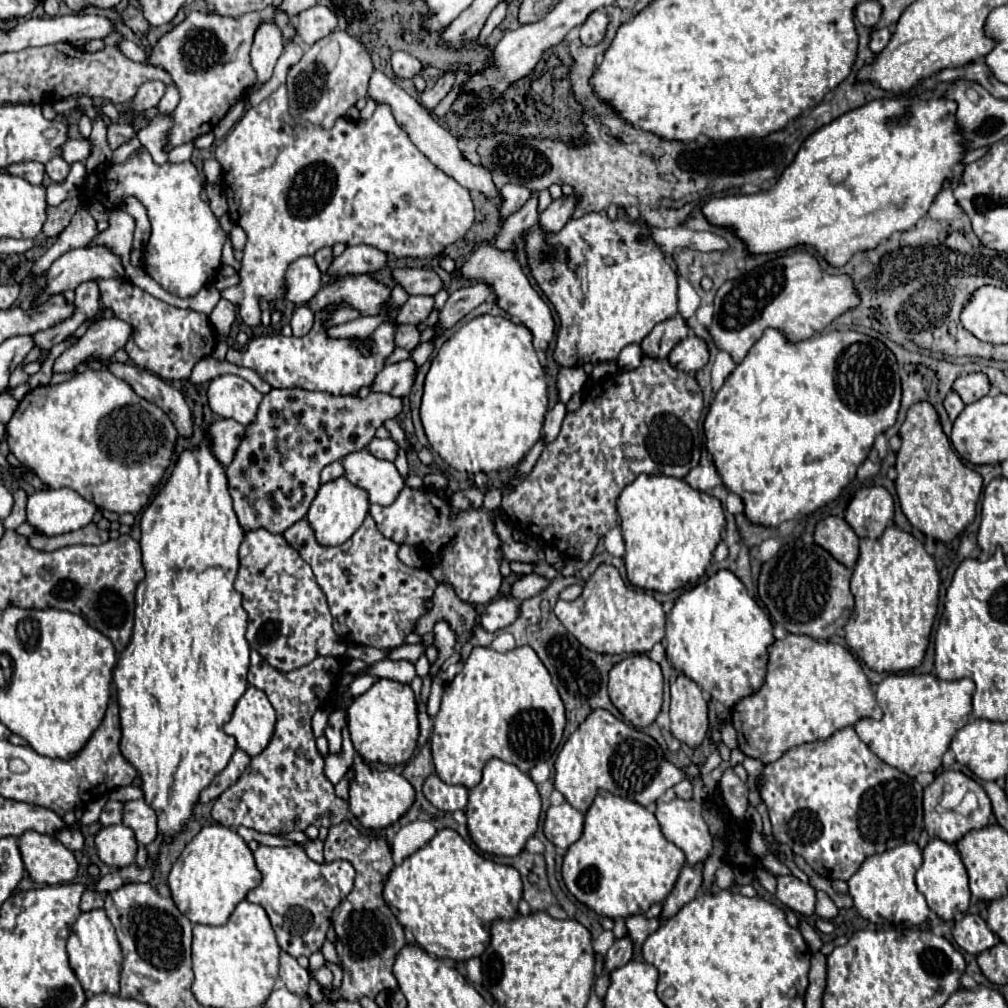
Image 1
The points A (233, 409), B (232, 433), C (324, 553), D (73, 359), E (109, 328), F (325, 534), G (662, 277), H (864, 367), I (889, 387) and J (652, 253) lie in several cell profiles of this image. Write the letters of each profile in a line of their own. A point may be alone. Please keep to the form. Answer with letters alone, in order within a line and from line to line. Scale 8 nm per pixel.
A
B
C
D E
F
G J
H I

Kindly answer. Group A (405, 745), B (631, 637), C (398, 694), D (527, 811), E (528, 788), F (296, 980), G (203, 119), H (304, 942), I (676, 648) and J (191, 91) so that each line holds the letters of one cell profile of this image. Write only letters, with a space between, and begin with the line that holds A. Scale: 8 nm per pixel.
A C
B
D E
F
G J
H
I

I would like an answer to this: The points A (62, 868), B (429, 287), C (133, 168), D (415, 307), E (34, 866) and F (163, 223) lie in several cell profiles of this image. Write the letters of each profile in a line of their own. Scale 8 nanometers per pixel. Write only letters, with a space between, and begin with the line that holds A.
A E
B
C F
D

